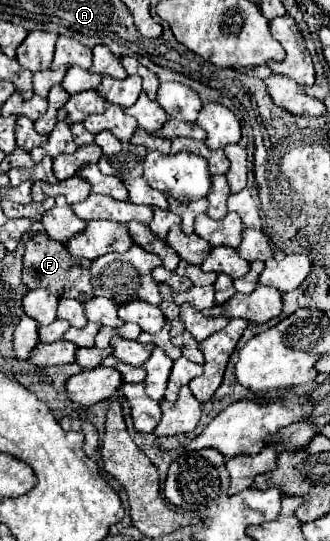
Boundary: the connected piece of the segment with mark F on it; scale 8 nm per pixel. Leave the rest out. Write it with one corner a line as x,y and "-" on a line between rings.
35,234
25,246
23,260
23,280
27,288
45,288
57,298
77,298
79,302
91,300
91,262
83,258
73,258
61,242
53,242
47,234

